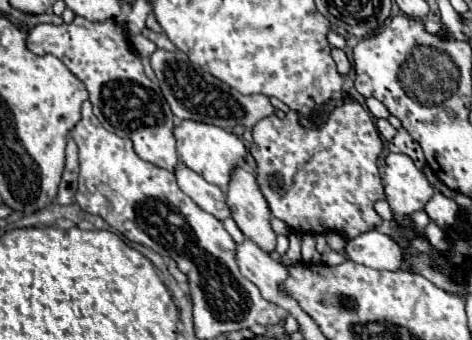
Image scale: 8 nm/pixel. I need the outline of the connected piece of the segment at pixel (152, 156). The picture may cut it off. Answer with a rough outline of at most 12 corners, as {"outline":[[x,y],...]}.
{"outline":[[115,20],[37,24],[103,128],[173,172],[173,112]]}

